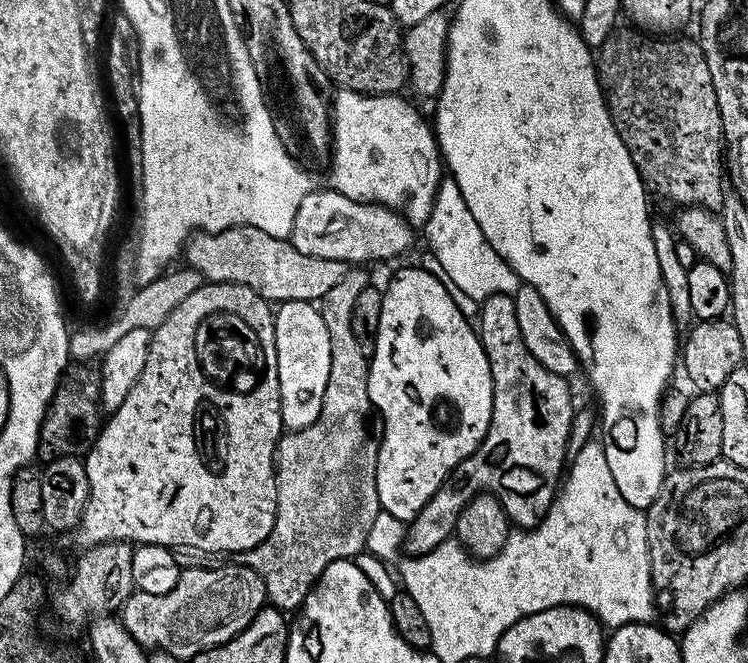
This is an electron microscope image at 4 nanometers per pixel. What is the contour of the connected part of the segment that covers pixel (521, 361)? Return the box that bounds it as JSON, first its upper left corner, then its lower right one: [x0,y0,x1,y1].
[402,296,574,557]

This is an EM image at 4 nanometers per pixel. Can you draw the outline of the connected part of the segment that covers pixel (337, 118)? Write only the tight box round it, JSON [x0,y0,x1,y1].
[330,90,442,218]

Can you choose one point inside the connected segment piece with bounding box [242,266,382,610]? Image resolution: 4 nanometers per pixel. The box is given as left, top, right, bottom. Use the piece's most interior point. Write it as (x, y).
(328, 499)

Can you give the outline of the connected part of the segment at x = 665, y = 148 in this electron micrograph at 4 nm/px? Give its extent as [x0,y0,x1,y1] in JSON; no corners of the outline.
[594,28,726,210]

